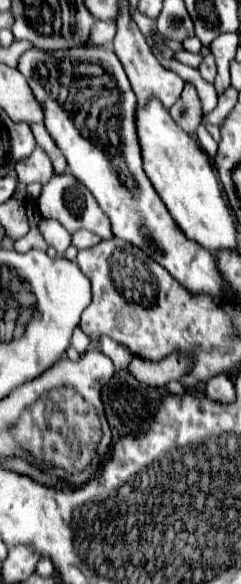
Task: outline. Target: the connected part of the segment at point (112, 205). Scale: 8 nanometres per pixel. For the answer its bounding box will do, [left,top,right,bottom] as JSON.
[17,46,225,302]

